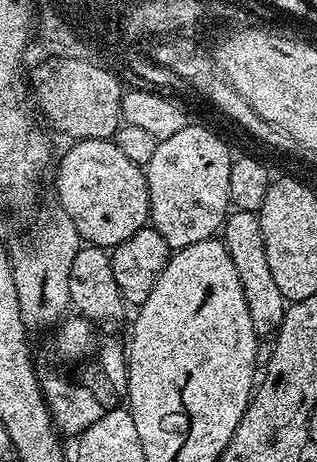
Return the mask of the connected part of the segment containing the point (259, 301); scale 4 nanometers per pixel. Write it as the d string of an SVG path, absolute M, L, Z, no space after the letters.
M231 211L220 229L220 239L232 254L232 264L236 266L236 274L240 277L244 302L248 302L248 318L252 318L255 332L262 338L273 337L280 322L284 322L288 302L284 294L280 294L280 286L276 286L272 269L268 267L268 254L264 254L264 230L260 230L257 212Z

